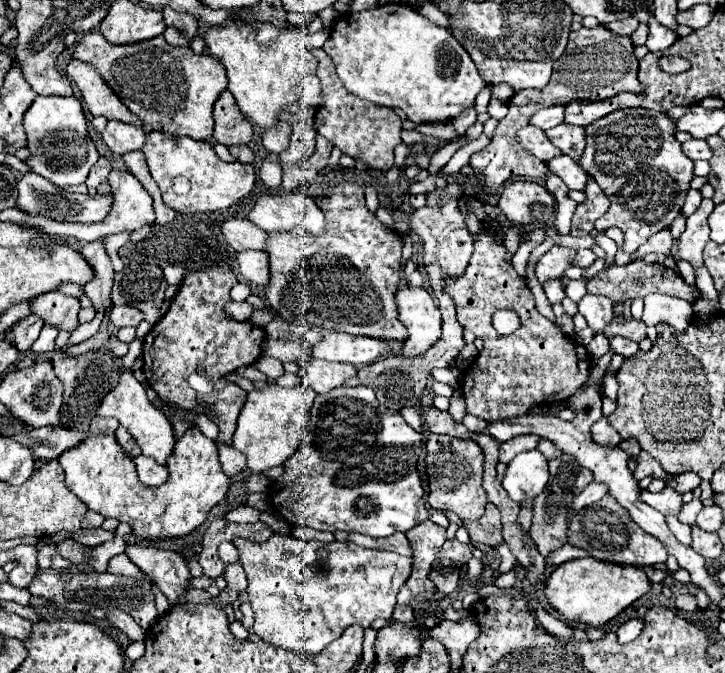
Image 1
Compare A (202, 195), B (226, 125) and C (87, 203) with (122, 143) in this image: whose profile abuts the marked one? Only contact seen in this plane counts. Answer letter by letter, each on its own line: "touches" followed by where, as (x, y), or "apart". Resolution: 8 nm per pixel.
A: touches (145, 141)
B: apart
C: apart

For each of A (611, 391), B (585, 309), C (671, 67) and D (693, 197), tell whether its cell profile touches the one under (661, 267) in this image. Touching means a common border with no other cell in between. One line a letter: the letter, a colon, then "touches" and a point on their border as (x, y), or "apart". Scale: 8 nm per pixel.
A: apart
B: touches (601, 295)
C: apart
D: apart

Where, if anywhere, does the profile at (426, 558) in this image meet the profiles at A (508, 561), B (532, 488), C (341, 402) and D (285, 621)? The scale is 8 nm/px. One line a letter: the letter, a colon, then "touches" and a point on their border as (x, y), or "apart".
A: apart
B: apart
C: touches (416, 525)
D: touches (405, 580)

